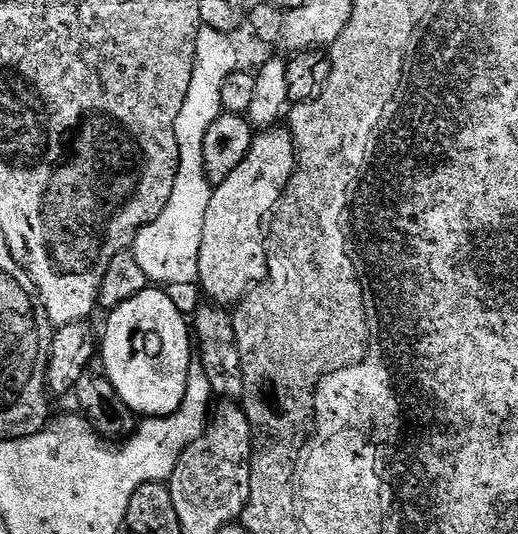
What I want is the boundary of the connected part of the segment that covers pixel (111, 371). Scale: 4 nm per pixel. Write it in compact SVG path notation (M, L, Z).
M148 286L141 294L129 298L129 302L110 309L108 316L111 317L108 318L103 332L101 328L102 371L106 372L117 394L132 412L143 418L172 416L183 406L189 366L193 362L193 336L189 331L188 317L179 313L177 306L173 306L165 292L155 286Z

